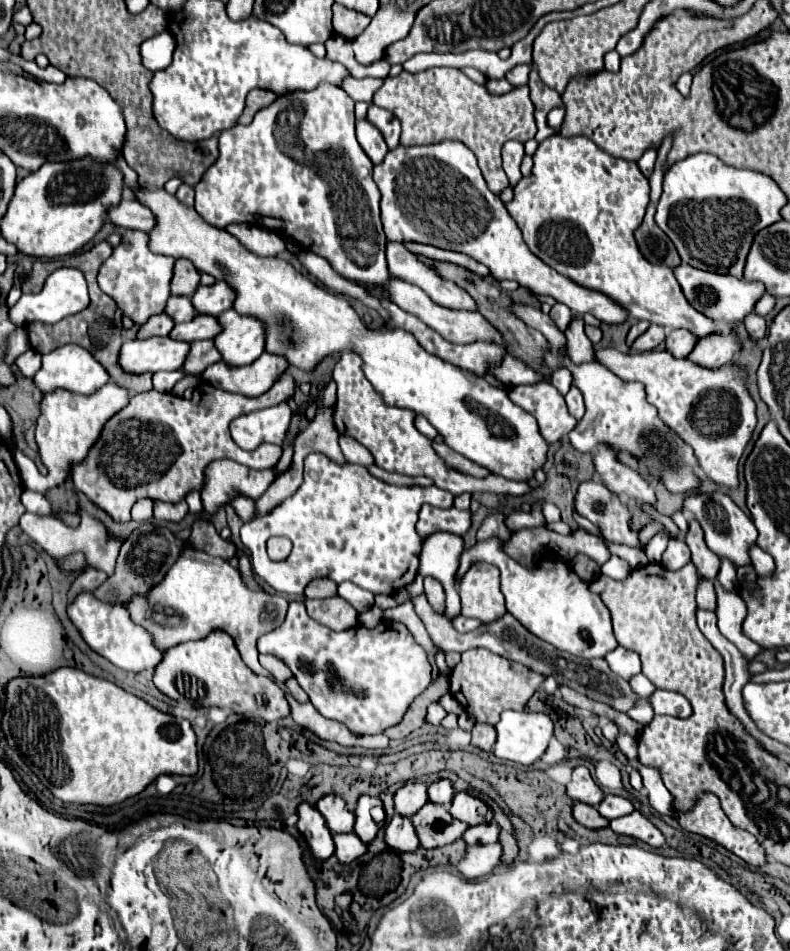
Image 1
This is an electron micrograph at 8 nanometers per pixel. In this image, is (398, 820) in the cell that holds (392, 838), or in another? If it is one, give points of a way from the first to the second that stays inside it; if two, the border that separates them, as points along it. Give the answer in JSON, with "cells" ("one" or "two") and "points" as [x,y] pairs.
{"cells":"one","points":[[393,829]]}

